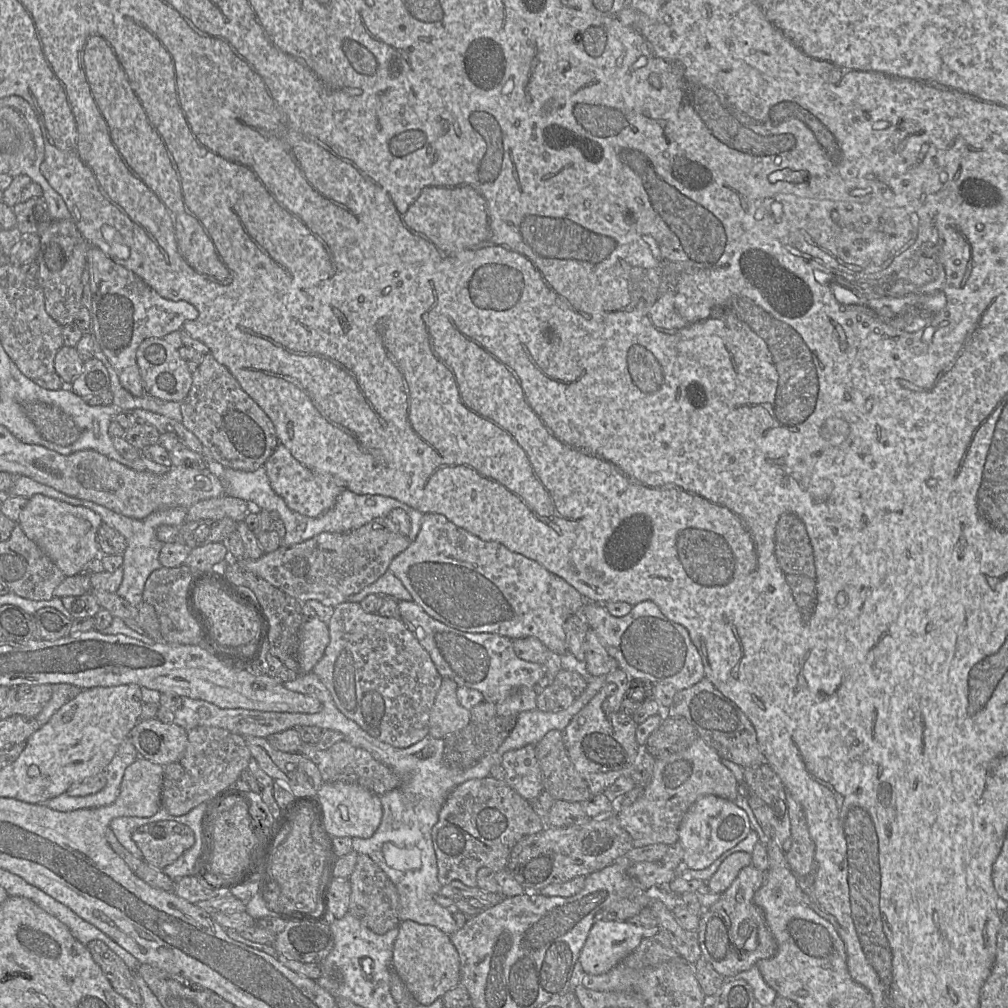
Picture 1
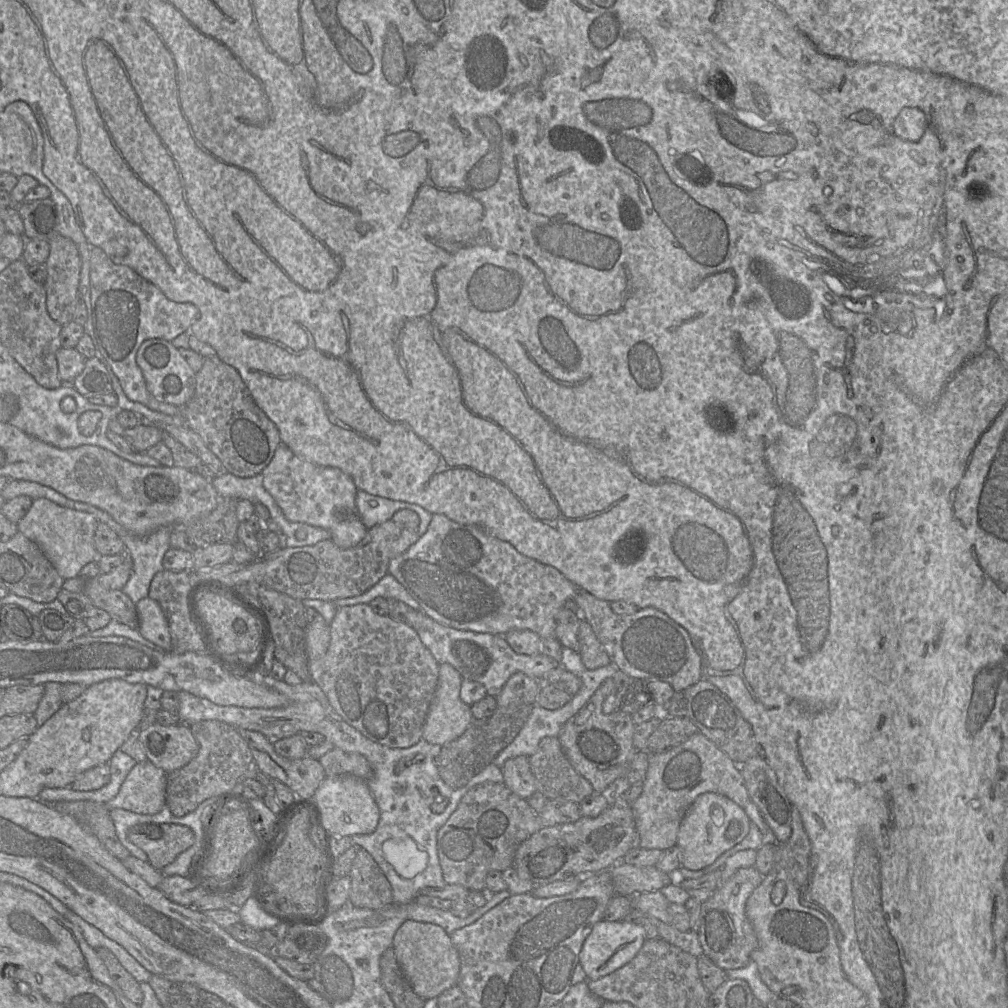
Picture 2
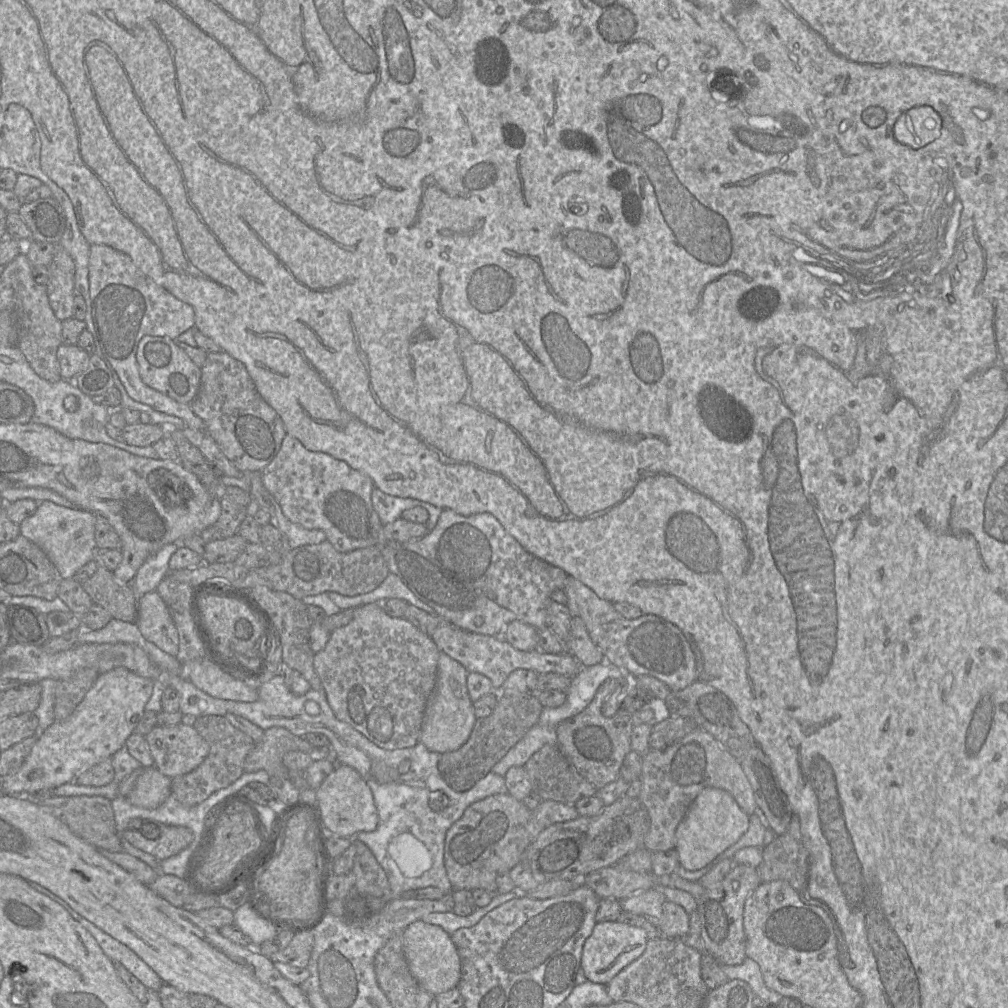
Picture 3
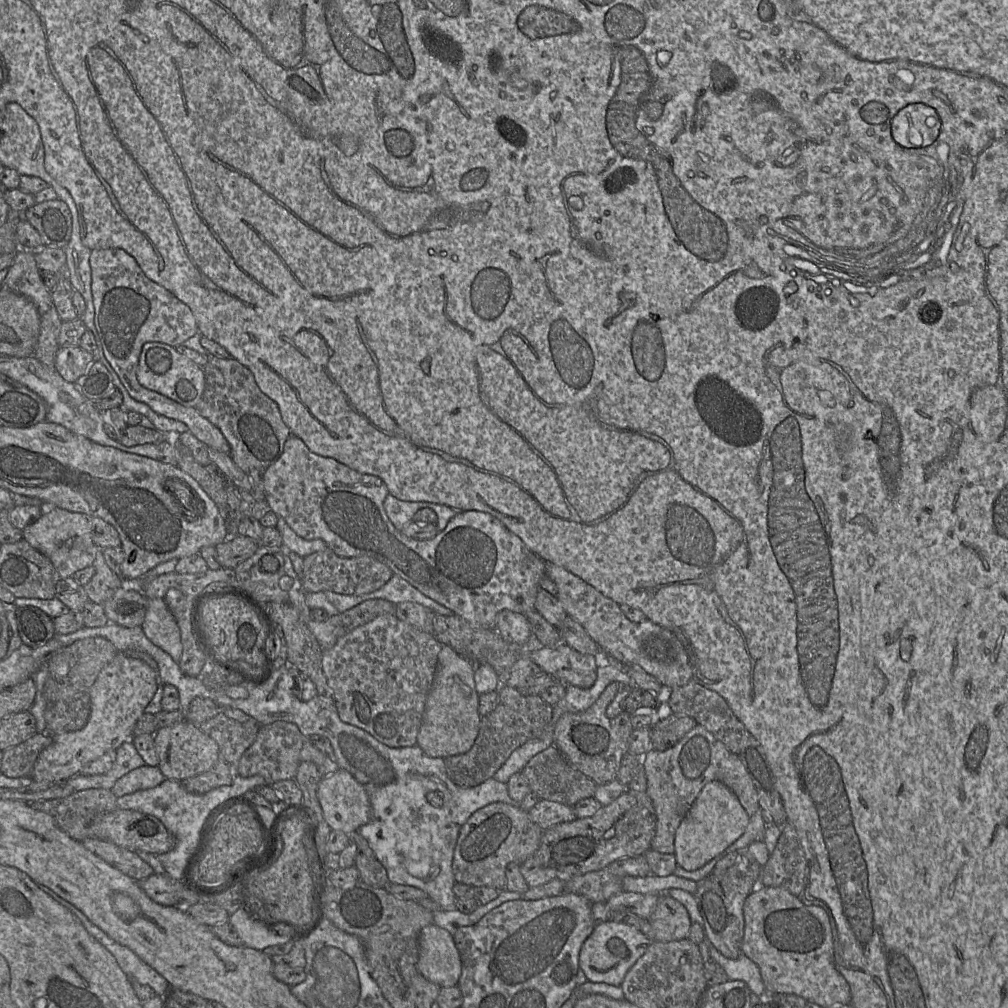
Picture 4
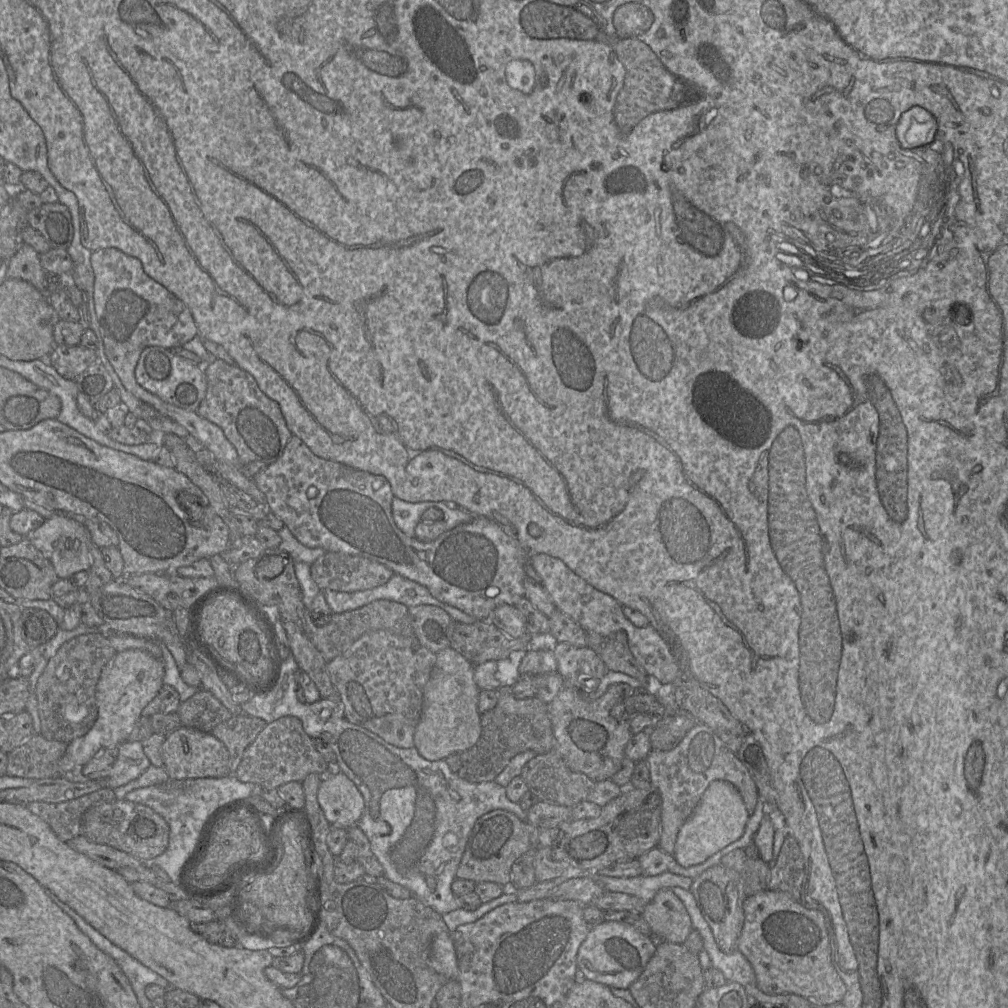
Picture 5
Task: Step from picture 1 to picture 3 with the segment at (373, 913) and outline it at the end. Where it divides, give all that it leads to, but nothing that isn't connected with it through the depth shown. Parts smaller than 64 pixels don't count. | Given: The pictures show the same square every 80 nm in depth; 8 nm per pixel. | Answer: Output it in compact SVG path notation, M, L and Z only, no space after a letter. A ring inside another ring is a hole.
M353 839L353 842L356 845L352 868L355 876L354 888L360 893L371 895L382 901L390 901L391 887L384 869L366 844L356 839Z

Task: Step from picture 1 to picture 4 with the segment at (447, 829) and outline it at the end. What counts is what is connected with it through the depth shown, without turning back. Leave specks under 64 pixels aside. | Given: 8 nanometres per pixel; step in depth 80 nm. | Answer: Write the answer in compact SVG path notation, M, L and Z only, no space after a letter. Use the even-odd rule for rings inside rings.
M503 802L488 804L475 811L460 829L455 845L452 870L455 882L473 887L491 887L503 891L506 887L506 867L510 863L522 864L537 851L543 830L532 820L520 806Z

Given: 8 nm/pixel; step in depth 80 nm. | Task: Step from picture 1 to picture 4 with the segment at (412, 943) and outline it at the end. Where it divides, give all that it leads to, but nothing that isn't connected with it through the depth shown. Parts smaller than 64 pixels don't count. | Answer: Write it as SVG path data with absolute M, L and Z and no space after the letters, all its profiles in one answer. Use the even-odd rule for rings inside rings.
M435 924L425 926L418 938L417 969L427 980L440 987L458 984L461 958L453 935Z

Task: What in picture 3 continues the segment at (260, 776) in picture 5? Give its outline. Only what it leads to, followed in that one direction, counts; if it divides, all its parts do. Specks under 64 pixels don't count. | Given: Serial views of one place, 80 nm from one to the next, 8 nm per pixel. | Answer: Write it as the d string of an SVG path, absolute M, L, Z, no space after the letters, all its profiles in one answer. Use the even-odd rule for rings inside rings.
M274 726L264 730L262 740L255 744L244 761L244 772L265 770L269 777L288 777L283 757L289 751L301 751L313 761L332 758L330 746L314 747L304 737L296 736L289 730Z

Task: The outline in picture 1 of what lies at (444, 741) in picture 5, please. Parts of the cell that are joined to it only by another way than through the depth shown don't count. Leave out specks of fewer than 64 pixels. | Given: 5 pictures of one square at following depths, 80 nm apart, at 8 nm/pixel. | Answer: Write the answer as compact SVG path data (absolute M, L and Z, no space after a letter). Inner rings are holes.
M442 678L429 717L429 735L436 739L466 727L470 722L470 710L457 700L458 685L449 678Z

